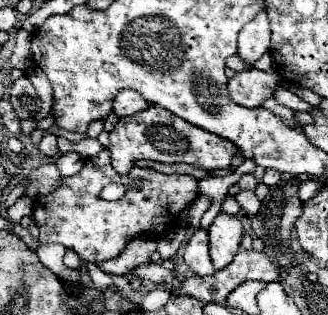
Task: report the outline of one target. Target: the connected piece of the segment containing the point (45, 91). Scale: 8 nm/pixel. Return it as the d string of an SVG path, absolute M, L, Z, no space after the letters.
M33 65L29 72L31 72L31 74L29 73L28 77L34 85L34 88L41 101L41 109L38 115L34 117L34 121L37 123L47 116L50 108L52 107L53 90L50 82L48 81L48 78L40 68Z

